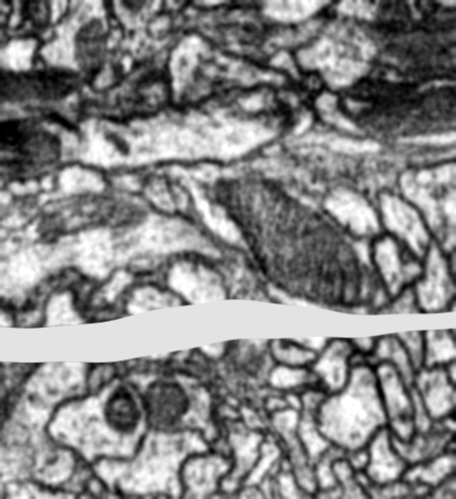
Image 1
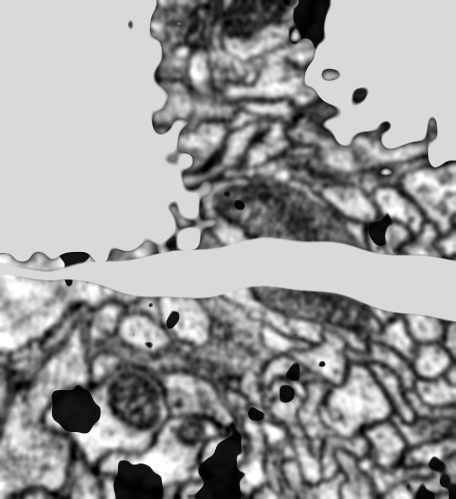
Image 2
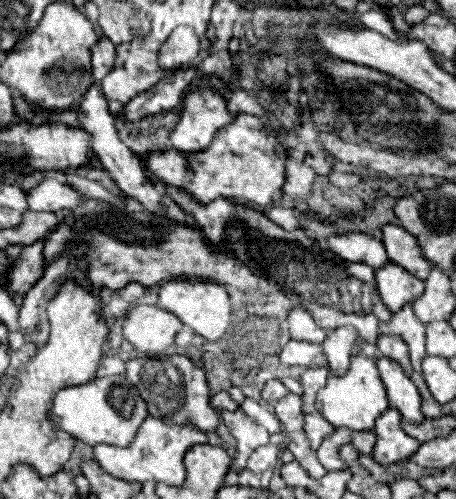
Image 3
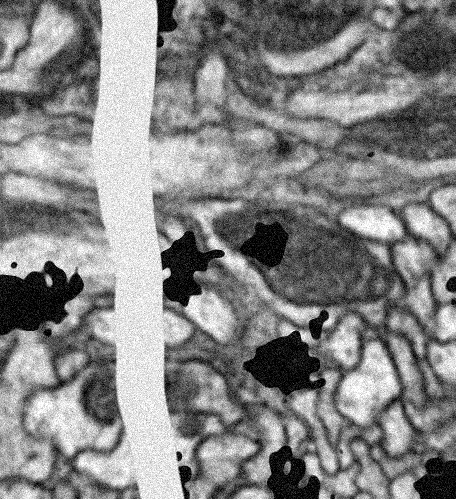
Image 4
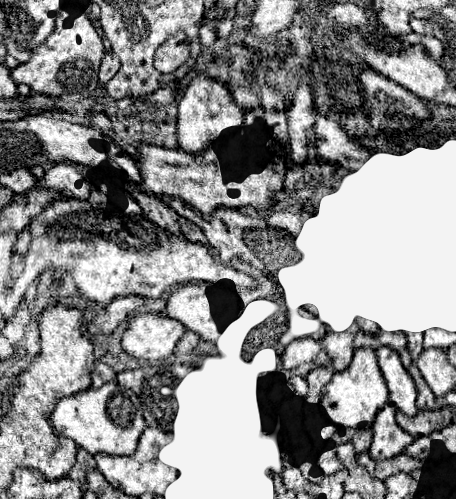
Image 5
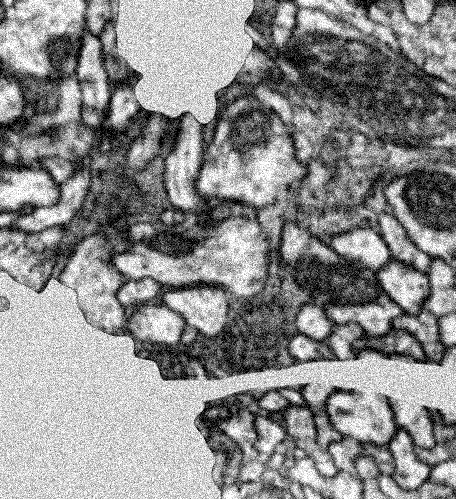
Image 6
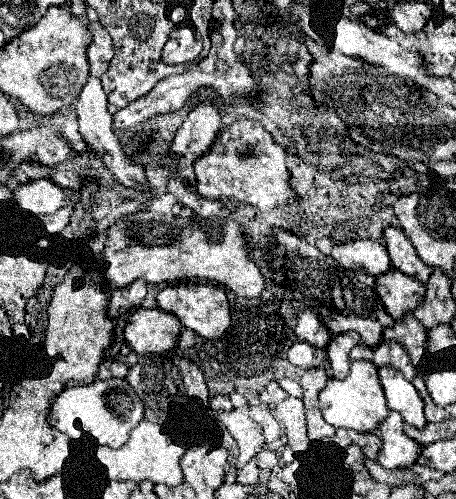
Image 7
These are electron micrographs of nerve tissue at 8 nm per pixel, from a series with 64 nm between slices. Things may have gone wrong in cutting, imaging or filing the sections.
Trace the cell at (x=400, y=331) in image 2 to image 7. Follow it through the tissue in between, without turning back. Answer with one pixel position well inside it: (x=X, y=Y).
(x=409, y=332)

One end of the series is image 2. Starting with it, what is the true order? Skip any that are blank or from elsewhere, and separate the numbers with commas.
2, 4, 1, 5, 3, 7, 6

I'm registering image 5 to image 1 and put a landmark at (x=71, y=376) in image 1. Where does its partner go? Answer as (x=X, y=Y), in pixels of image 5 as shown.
(x=72, y=369)

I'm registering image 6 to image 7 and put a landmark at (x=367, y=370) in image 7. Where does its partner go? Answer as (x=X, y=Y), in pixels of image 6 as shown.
(x=374, y=353)

